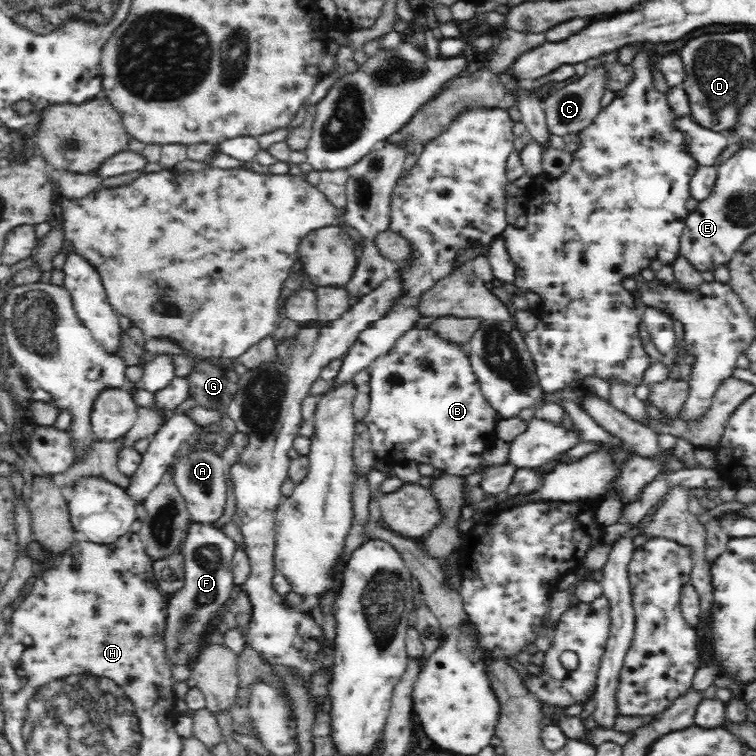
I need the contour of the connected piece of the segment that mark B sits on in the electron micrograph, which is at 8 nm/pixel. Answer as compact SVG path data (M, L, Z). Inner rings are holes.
M429 328L426 329L411 329L408 330L403 336L398 338L398 341L394 343L388 355L378 358L370 368L370 406L368 413L362 419L366 427L369 429L371 435L371 442L375 454L378 458L383 458L388 455L396 455L396 457L402 461L416 461L422 464L432 464L437 468L437 471L448 470L453 474L468 475L476 471L481 467L481 453L486 449L486 440L488 436L492 436L495 433L495 427L497 422L500 421L501 415L494 410L494 407L487 401L487 398L482 394L481 386L478 379L474 375L469 356L466 354L466 348L460 347L454 343L450 343L437 336L436 332L433 332ZM422 360L428 360L428 366L422 368L420 362Z

